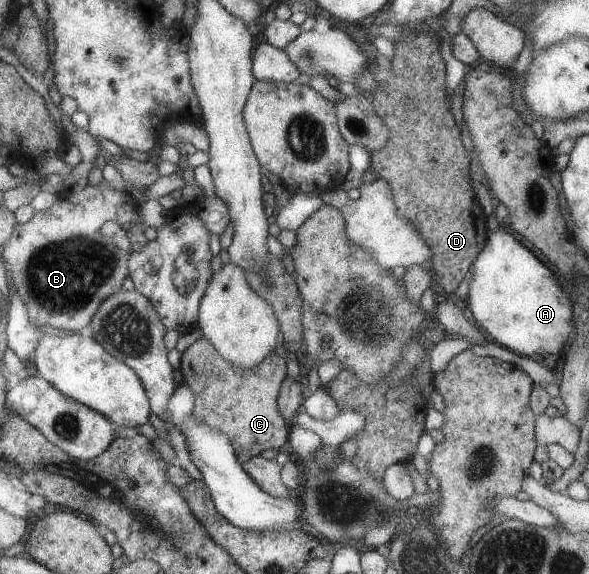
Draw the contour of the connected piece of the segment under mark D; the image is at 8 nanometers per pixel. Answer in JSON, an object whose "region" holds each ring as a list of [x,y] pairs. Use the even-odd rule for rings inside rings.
{"region":[[[429,31],[407,35],[400,43],[393,43],[394,56],[390,59],[391,68],[382,74],[379,86],[374,92],[365,95],[372,103],[376,114],[388,127],[388,138],[380,150],[369,153],[370,170],[375,177],[384,179],[392,189],[392,198],[398,214],[405,216],[420,233],[424,242],[432,251],[431,274],[432,286],[445,293],[453,293],[469,266],[482,250],[488,229],[486,215],[475,199],[469,172],[467,171],[467,149],[461,145],[462,135],[447,109],[445,95],[445,69],[437,51],[437,33]]]}

